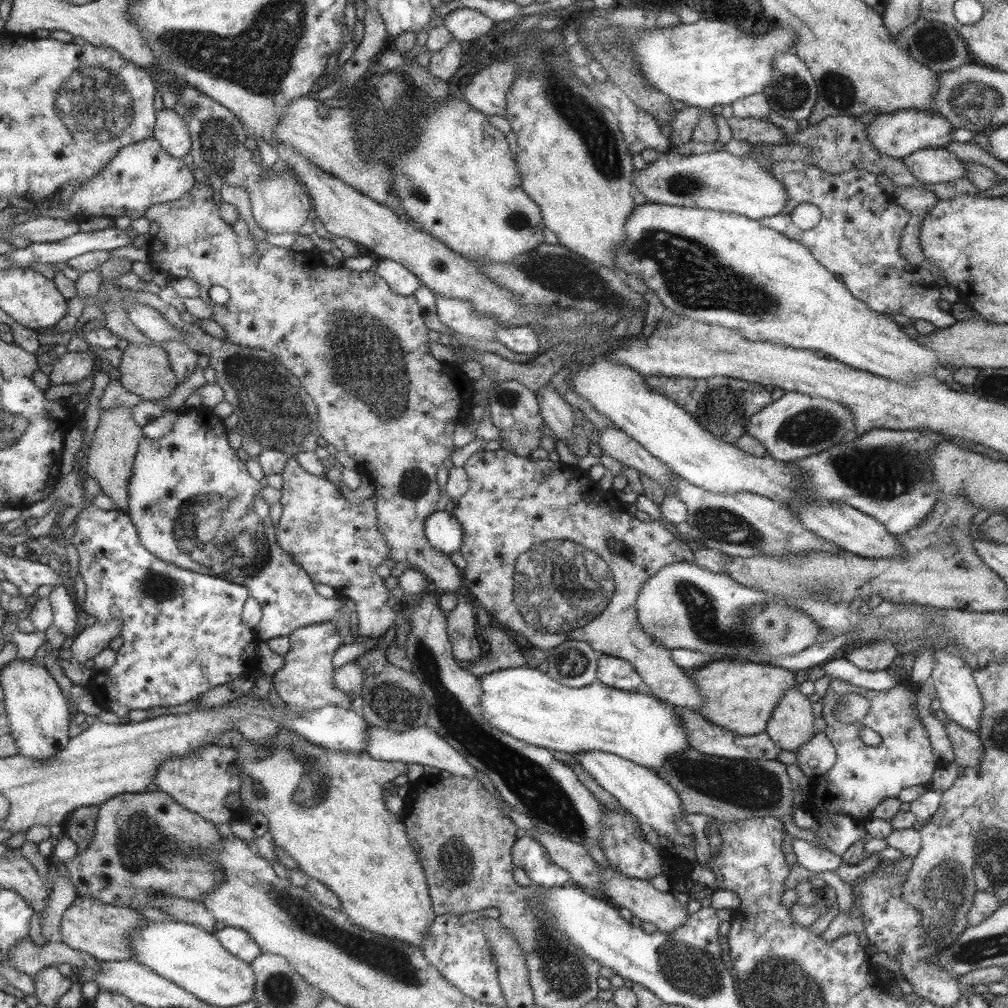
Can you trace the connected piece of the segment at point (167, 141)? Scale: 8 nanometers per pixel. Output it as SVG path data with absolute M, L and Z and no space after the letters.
M163 109L158 112L154 137L177 159L183 159L183 156L191 152L192 138L186 122L174 109Z

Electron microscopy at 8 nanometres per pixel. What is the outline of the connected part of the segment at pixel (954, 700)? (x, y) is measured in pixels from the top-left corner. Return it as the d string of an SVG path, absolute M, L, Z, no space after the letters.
M935 647L932 652L932 663L929 681L933 683L940 709L947 719L977 733L982 710L982 697L978 688L975 688L976 684L973 684L973 680L971 680L971 670L961 662L961 658L949 654L947 650L939 650L938 647Z

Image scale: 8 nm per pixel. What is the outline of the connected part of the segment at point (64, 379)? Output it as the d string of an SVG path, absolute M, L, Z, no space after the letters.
M91 350L68 353L55 362L54 369L49 375L49 386L59 384L75 384L87 379L95 368L95 355Z

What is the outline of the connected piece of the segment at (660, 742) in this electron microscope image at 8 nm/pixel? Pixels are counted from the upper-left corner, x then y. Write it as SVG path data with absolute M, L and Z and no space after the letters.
M527 666L504 668L484 674L478 677L478 686L480 686L478 708L481 716L491 726L507 736L548 748L552 752L567 752L572 755L576 752L598 750L613 753L619 758L630 760L656 773L665 759L674 755L674 752L689 747L686 732L674 715L674 708L670 708L667 703L660 702L649 693L609 688L597 680L587 686L569 688L555 682L538 669Z

